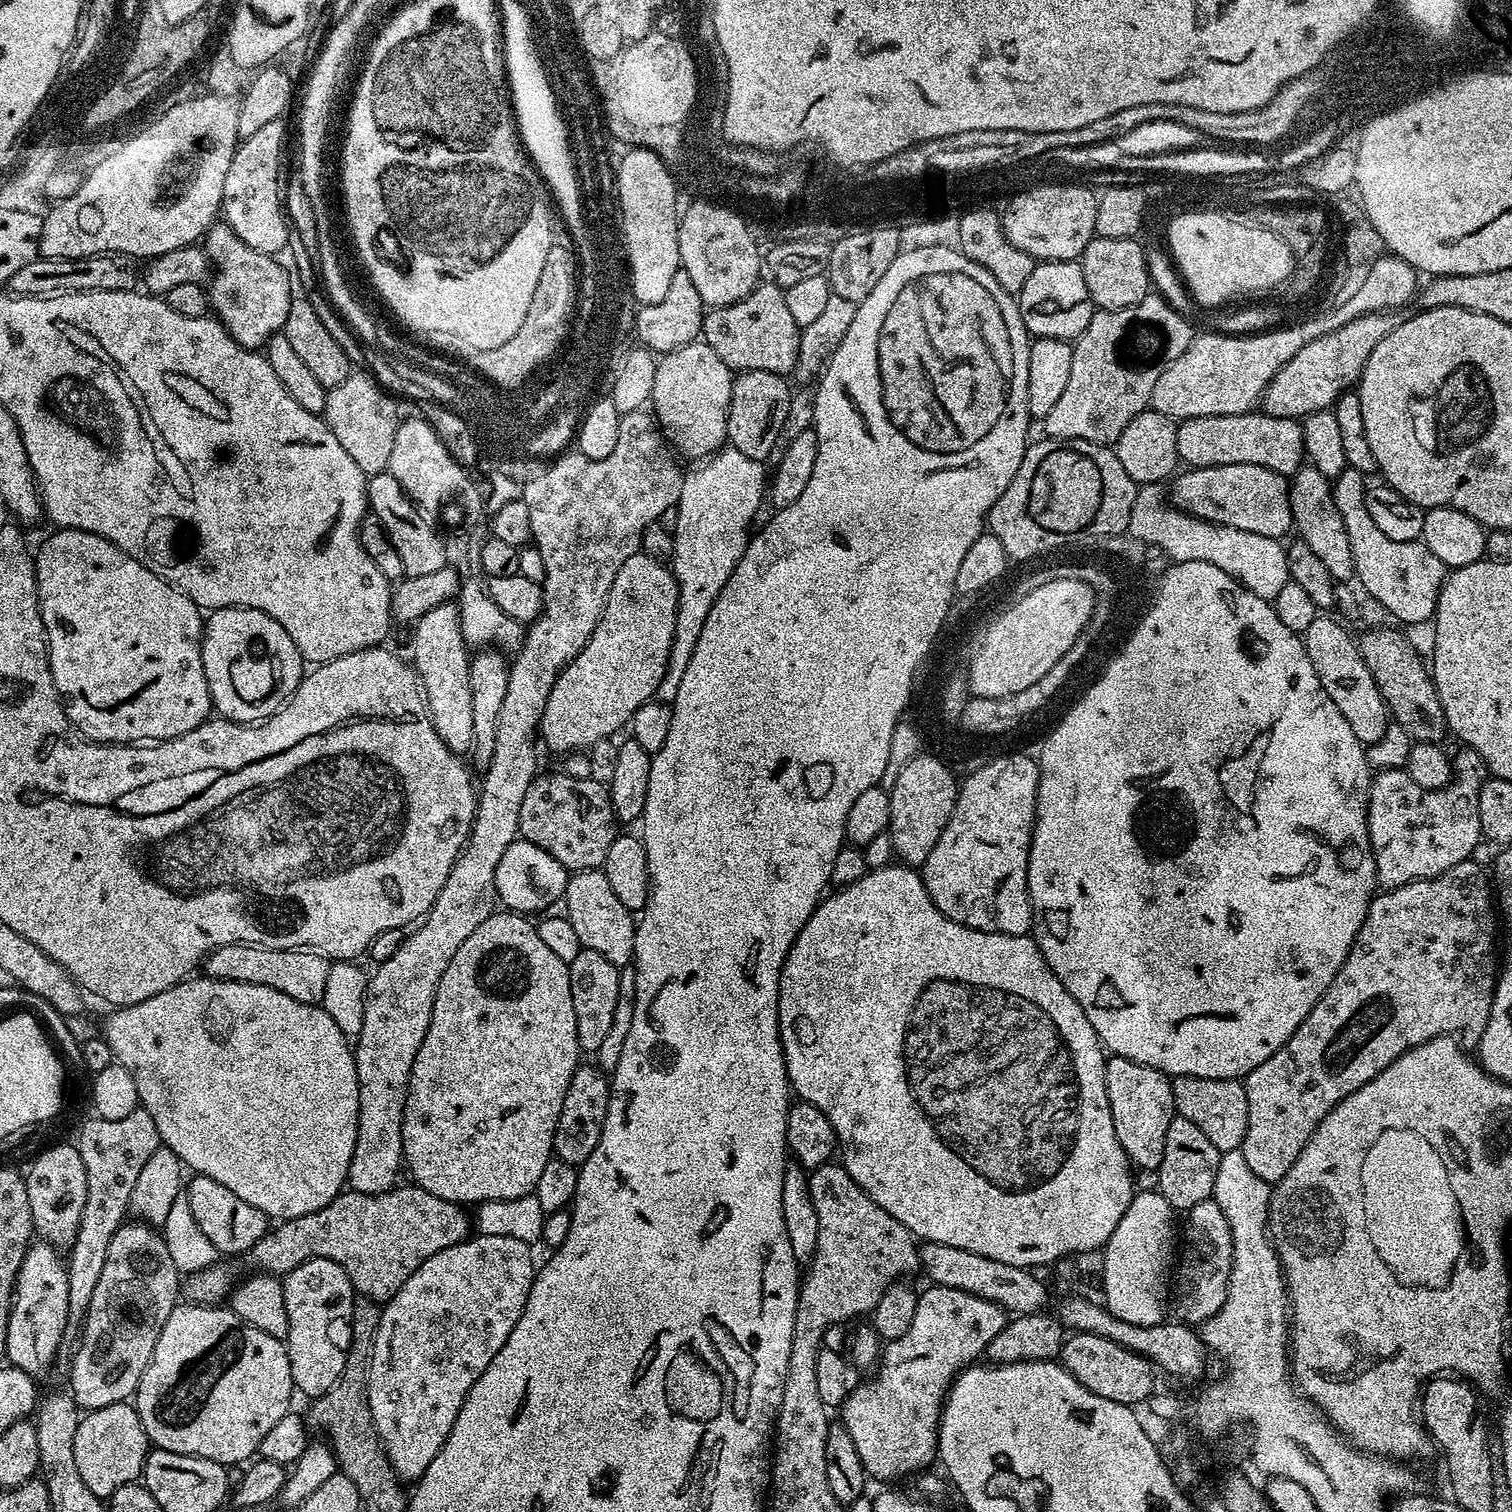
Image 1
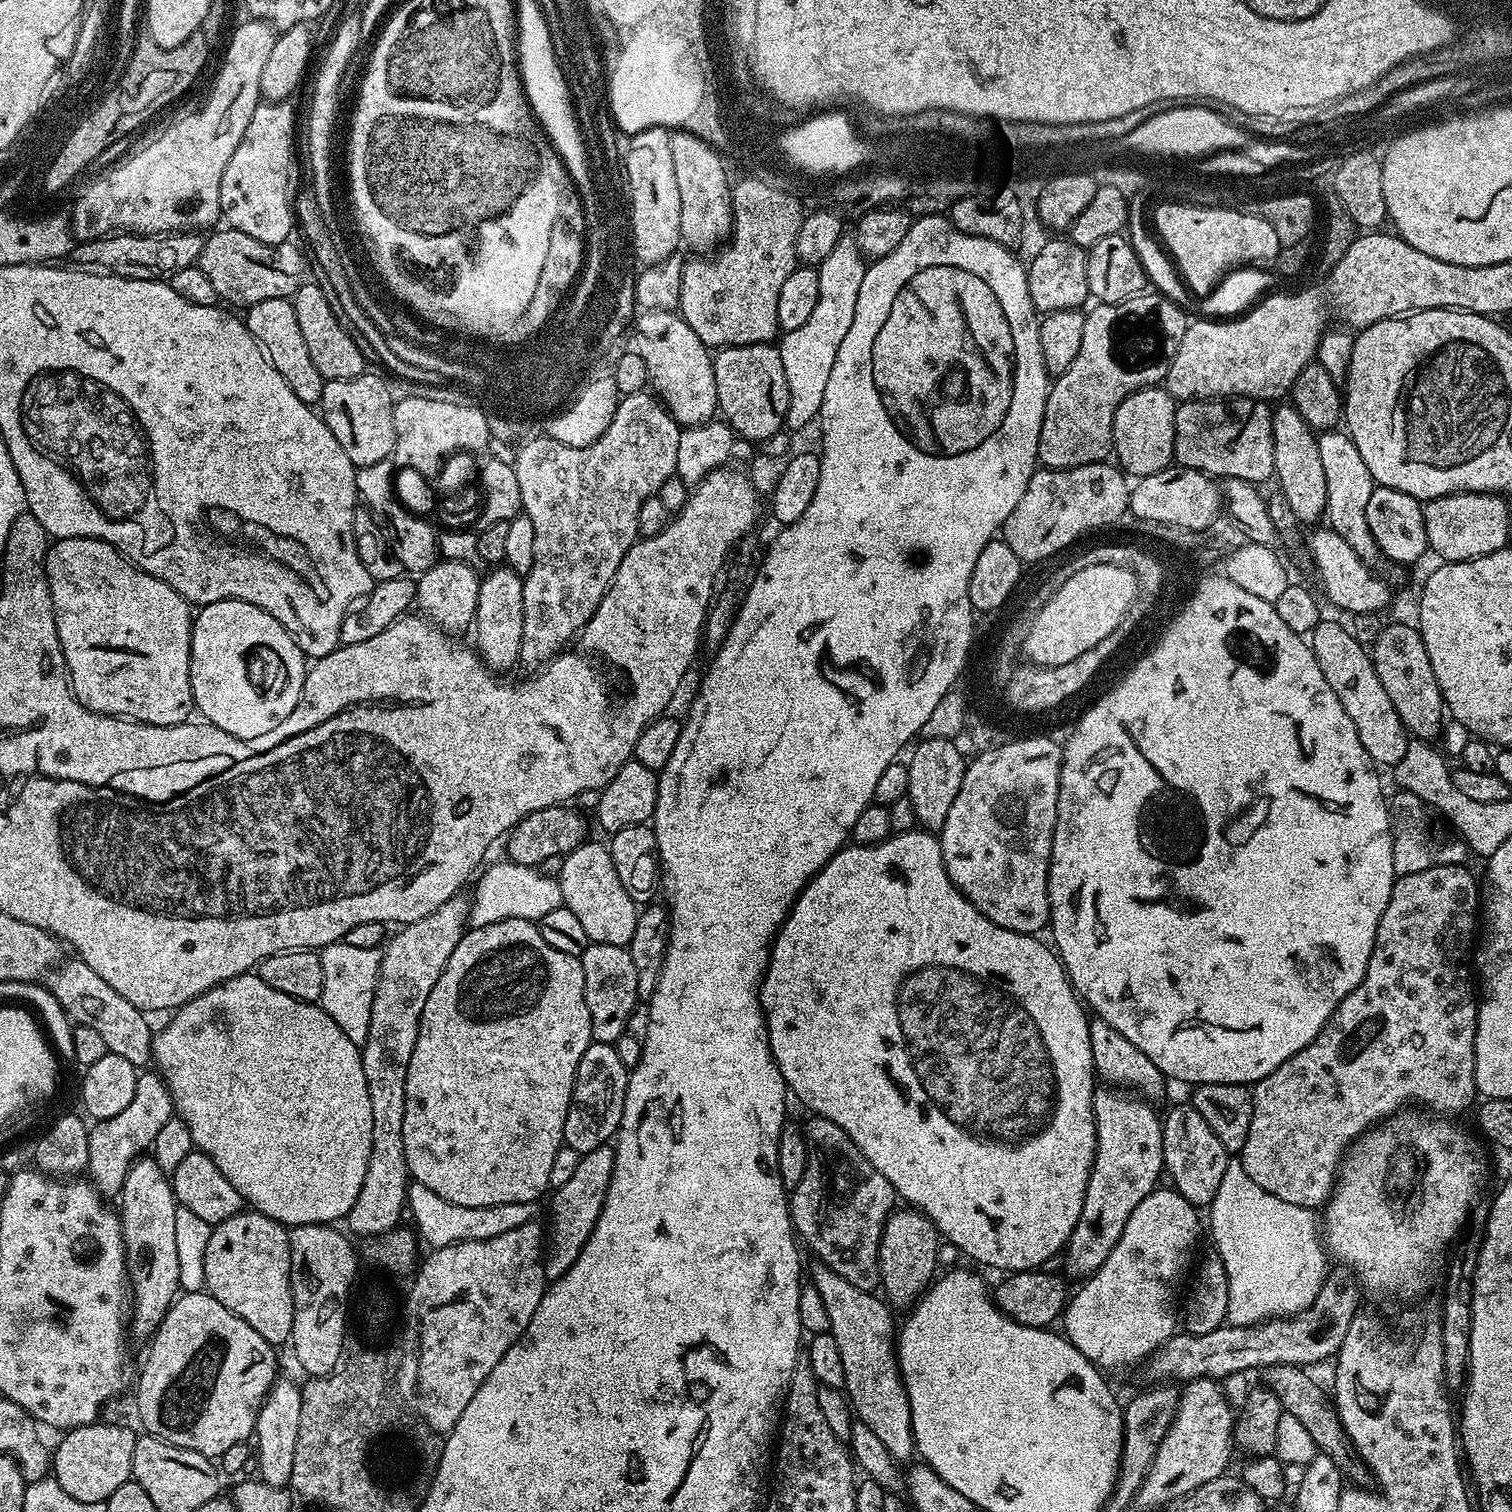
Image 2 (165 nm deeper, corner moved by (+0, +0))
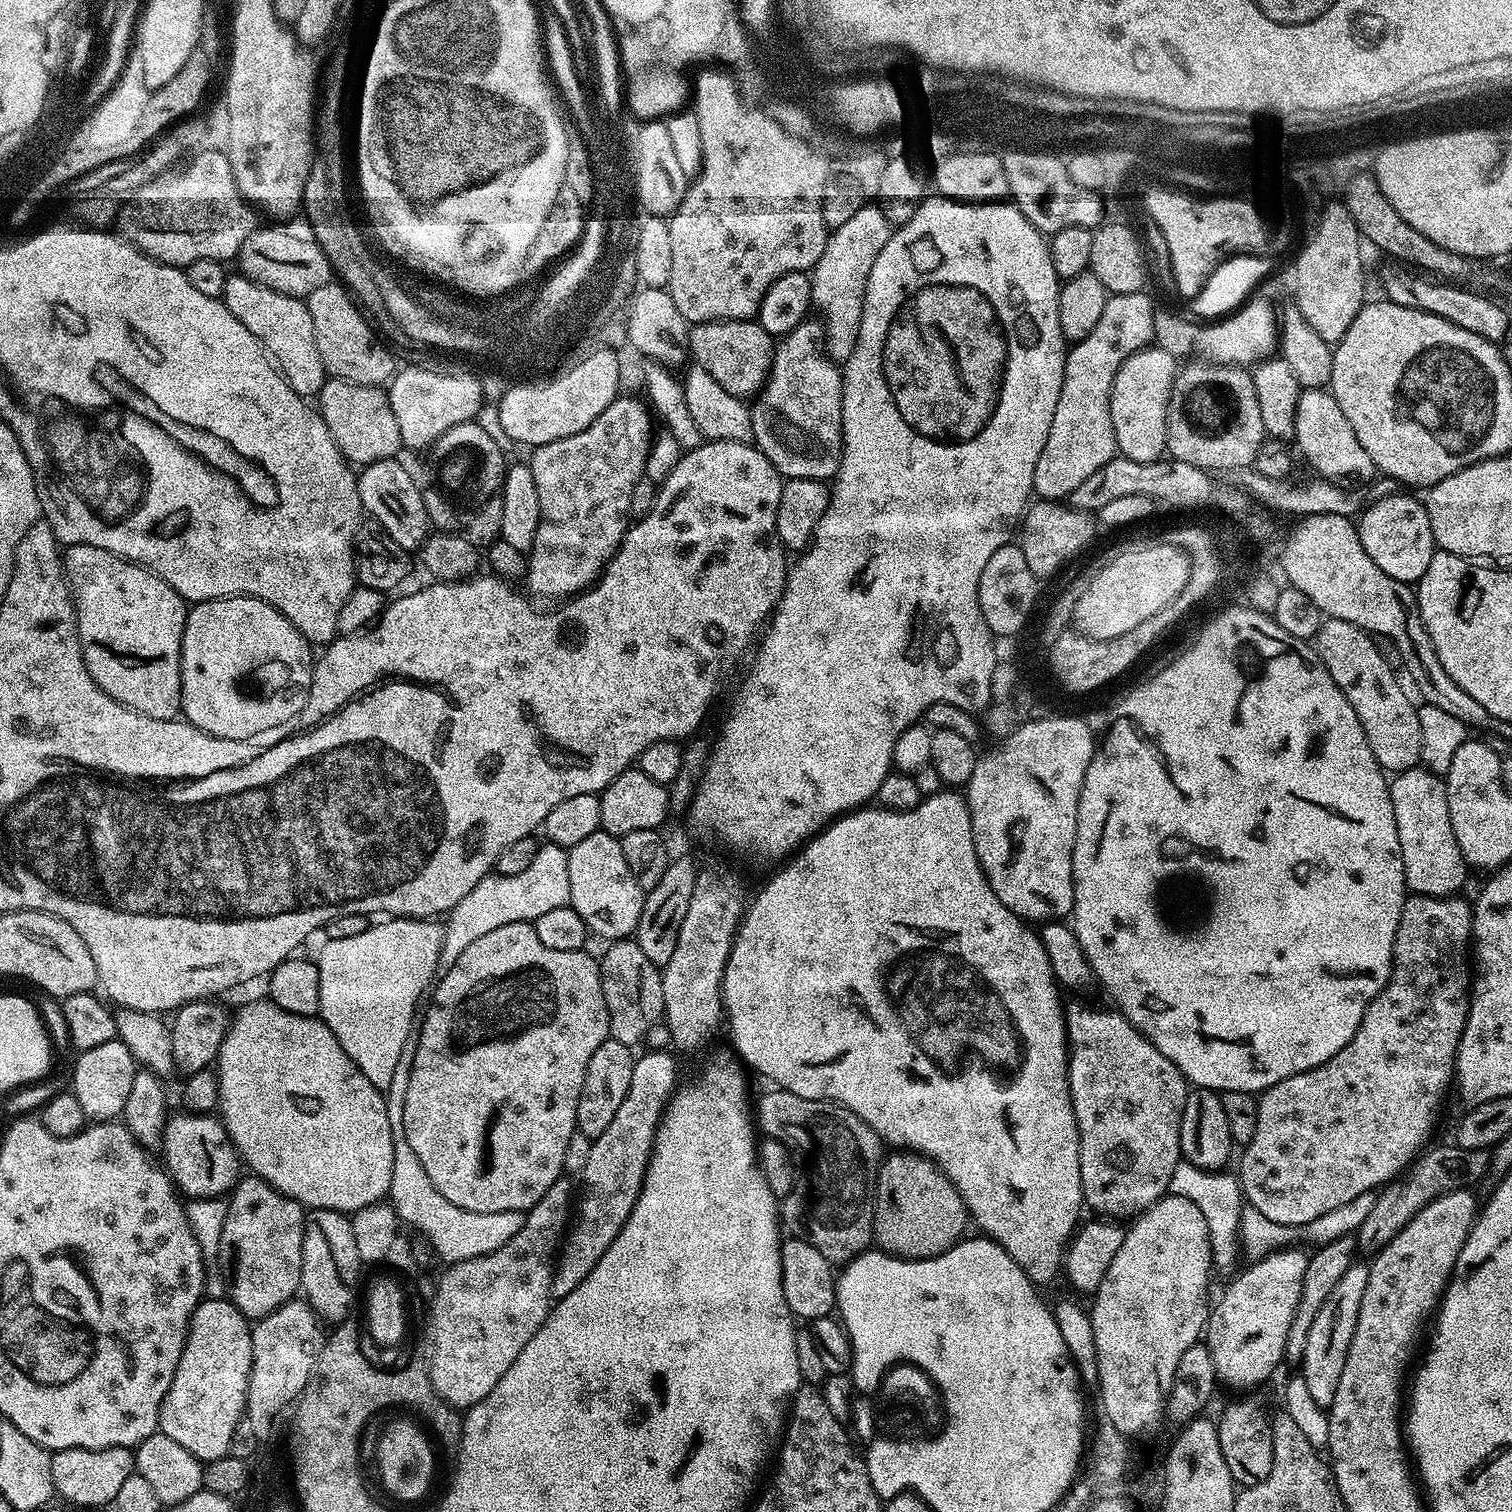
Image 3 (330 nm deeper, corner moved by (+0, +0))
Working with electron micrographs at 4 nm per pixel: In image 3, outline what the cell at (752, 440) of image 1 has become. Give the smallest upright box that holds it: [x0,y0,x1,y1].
[688,320,774,398]

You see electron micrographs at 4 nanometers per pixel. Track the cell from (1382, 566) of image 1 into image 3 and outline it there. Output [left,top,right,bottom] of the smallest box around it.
[1294,388,1377,486]

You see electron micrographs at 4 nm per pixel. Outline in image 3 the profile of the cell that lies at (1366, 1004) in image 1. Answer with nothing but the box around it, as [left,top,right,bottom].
[1238,895,1473,1229]

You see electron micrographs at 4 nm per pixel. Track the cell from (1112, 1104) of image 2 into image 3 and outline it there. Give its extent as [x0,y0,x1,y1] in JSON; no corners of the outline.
[1064,1005,1190,1218]

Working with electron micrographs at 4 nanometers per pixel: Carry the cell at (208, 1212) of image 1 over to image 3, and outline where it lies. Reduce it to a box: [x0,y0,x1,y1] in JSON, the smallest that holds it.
[162,1110,242,1200]

